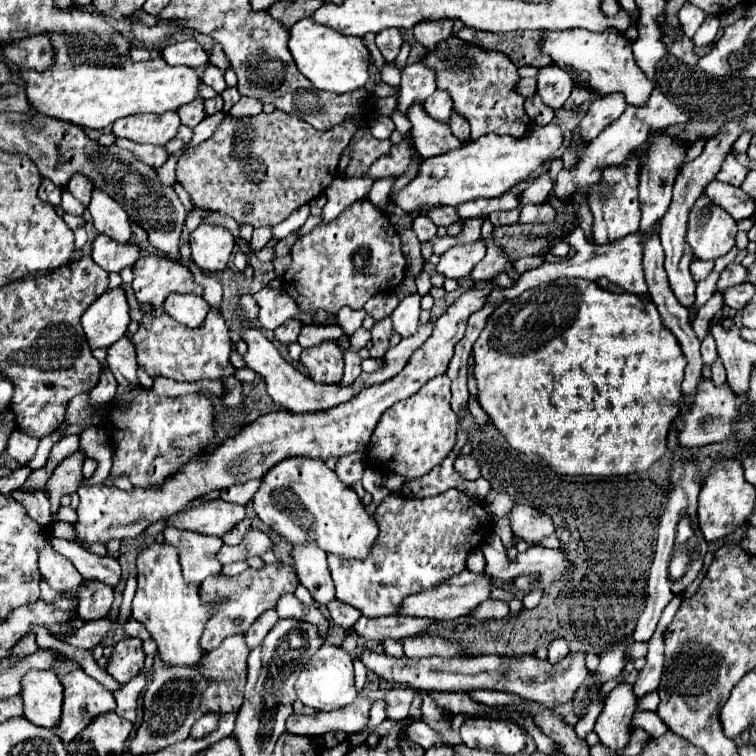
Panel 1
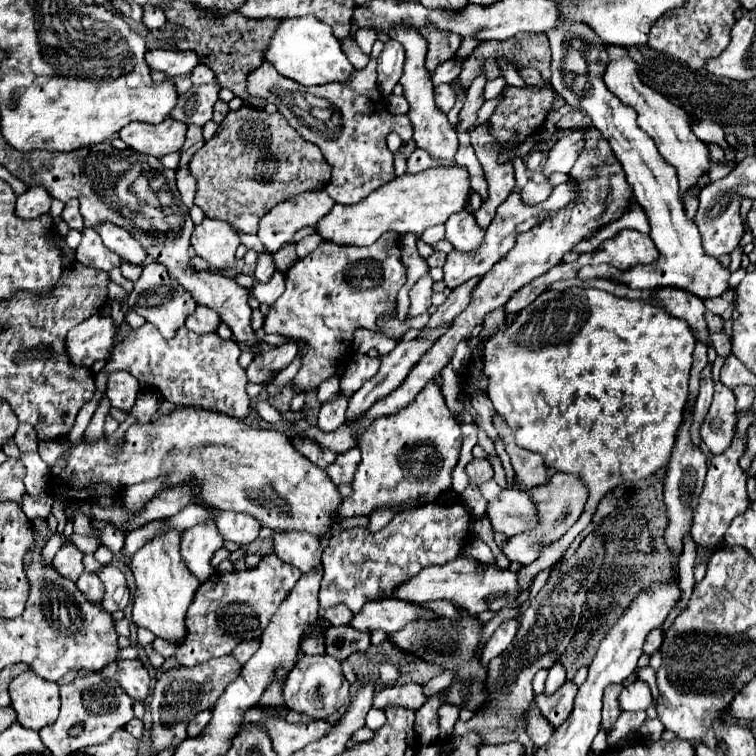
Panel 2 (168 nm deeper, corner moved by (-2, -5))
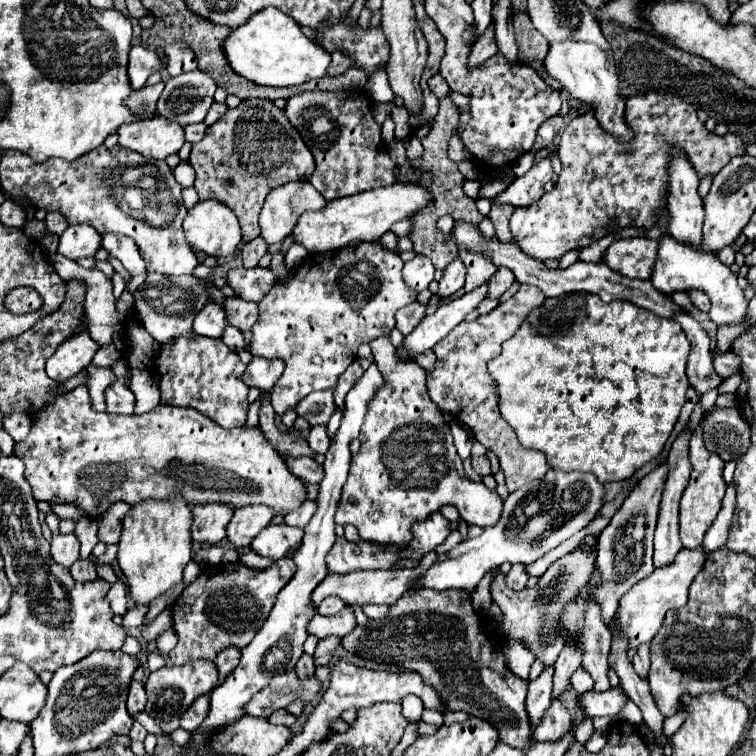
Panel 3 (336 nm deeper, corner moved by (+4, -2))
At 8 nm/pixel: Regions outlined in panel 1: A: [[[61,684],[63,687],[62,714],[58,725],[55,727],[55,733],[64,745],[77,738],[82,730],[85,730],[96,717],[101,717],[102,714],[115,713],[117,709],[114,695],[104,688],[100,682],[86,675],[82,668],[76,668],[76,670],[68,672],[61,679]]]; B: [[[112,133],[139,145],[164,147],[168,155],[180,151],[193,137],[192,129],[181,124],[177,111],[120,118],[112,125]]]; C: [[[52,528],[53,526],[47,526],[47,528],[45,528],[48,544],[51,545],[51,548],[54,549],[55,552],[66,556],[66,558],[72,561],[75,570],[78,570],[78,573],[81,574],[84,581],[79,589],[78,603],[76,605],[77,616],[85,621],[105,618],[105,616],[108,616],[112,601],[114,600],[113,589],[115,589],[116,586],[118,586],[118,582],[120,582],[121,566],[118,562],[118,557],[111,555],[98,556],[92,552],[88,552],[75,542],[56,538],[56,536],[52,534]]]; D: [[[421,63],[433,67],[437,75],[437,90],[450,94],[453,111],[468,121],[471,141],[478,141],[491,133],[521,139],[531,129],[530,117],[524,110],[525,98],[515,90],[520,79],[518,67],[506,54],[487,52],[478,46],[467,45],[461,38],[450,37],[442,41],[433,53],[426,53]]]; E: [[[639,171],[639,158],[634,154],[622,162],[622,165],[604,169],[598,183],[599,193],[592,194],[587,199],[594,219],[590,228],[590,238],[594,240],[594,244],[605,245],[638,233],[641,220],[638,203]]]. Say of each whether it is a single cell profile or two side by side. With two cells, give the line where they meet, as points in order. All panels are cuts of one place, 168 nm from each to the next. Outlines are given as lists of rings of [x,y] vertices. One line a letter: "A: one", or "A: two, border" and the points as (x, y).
A: one
B: two, border (181, 124), (173, 138), (163, 146)
C: two, border (84, 582), (94, 579), (105, 583), (112, 589)
D: one
E: one

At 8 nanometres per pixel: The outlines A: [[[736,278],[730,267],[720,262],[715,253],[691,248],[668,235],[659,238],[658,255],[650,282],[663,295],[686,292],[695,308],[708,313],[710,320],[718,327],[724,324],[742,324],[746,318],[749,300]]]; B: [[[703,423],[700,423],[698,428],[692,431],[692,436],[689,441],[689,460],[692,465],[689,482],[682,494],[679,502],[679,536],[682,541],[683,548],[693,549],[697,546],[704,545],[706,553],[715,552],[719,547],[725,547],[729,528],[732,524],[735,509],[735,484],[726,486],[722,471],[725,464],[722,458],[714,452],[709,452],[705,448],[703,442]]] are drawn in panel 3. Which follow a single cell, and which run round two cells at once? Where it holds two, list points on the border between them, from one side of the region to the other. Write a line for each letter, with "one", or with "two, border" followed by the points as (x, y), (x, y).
A: two, border (685, 291), (691, 287), (701, 290), (710, 300), (710, 307), (707, 312)
B: two, border (727, 486), (719, 510), (705, 531), (703, 544)

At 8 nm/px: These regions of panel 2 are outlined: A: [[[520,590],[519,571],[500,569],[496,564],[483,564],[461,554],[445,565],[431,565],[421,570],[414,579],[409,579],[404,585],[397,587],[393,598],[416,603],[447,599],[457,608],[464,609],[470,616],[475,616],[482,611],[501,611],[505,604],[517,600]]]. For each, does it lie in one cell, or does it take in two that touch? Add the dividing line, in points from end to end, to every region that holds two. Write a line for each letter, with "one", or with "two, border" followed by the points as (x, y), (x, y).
A: one

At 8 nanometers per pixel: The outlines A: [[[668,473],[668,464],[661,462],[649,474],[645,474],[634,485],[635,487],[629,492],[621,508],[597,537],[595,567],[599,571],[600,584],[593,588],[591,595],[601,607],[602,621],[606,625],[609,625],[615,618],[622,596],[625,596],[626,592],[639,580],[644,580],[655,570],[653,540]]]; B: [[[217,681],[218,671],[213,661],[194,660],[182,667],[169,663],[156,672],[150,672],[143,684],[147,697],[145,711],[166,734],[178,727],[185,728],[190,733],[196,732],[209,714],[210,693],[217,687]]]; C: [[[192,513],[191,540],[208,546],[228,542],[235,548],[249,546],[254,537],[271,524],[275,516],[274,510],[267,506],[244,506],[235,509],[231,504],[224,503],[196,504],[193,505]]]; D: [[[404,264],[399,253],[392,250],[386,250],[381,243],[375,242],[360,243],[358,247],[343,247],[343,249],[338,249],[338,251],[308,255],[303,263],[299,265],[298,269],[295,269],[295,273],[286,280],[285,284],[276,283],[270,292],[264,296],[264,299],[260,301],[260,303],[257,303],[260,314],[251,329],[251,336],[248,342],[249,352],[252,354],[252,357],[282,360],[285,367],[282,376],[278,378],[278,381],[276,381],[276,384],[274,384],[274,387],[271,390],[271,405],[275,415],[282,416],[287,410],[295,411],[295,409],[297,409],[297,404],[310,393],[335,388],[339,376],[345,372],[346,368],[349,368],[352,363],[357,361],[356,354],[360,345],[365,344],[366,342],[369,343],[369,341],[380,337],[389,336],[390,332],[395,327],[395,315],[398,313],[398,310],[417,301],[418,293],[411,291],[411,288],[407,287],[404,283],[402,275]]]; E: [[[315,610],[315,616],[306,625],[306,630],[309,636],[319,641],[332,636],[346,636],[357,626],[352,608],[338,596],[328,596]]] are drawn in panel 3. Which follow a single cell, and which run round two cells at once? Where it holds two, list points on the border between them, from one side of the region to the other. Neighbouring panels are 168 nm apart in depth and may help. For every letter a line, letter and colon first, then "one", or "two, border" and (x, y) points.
A: one
B: two, border (209, 693), (200, 695), (185, 710), (180, 718), (181, 726)
C: two, border (235, 509), (230, 521), (226, 525), (226, 541)
D: one
E: two, border (347, 605), (331, 615), (323, 615), (316, 612)

